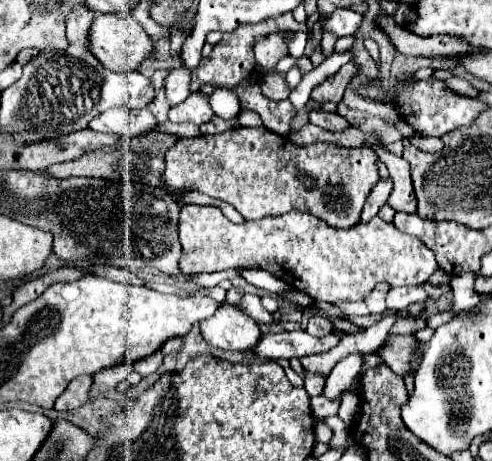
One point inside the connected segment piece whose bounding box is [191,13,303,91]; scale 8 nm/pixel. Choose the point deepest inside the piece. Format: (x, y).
(231, 61)

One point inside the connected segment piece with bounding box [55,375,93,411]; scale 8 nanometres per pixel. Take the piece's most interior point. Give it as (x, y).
(76, 393)

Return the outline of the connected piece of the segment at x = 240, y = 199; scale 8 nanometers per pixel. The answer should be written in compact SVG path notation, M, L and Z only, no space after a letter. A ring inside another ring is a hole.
M235 127L235 129L229 129L225 133L219 133L219 135L199 135L199 137L191 137L191 139L177 139L177 143L173 147L167 149L165 153L165 173L163 173L163 185L165 185L165 191L175 197L177 193L181 191L187 191L187 189L195 189L195 191L201 191L209 197L215 197L215 199L221 199L229 205L233 205L245 219L261 219L261 217L267 217L267 215L283 215L287 211L293 211L293 209L299 209L299 211L307 211L323 221L327 221L329 225L333 227L339 227L339 229L347 229L347 227L353 227L359 223L361 219L361 211L363 211L363 205L365 205L365 199L371 191L371 187L377 183L379 175L377 175L377 157L371 149L367 147L361 147L361 149L347 149L339 143L313 143L313 145L295 145L291 143L285 135L277 135L273 131L269 131L267 127Z

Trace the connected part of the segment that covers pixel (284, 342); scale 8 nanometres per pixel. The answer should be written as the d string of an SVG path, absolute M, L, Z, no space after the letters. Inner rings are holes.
M281 331L261 335L251 353L259 359L293 359L321 351L329 351L339 343L335 333L327 337L313 337L307 331Z

